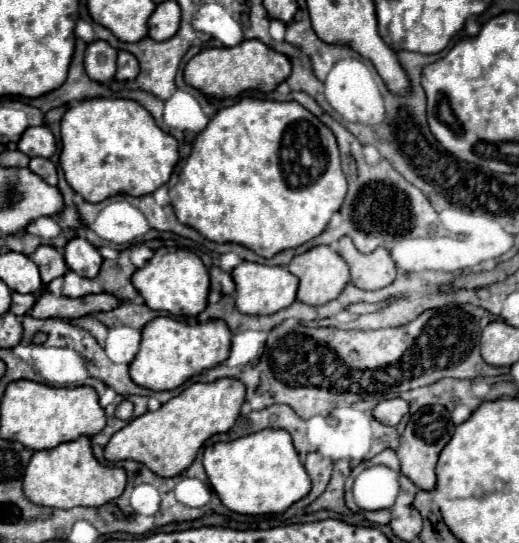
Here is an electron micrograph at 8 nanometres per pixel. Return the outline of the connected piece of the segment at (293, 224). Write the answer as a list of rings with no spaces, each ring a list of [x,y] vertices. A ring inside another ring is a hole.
[[[244,96],[236,104],[232,104],[228,108],[222,108],[222,110],[218,110],[214,114],[214,118],[208,122],[204,132],[200,132],[200,136],[196,136],[196,140],[192,144],[192,152],[190,152],[184,168],[180,170],[180,174],[176,176],[174,184],[170,186],[172,206],[174,206],[174,212],[176,212],[176,218],[182,224],[188,224],[190,228],[194,228],[196,232],[200,232],[204,238],[208,238],[212,242],[242,244],[242,246],[250,248],[252,252],[256,252],[258,256],[264,256],[264,258],[272,258],[274,254],[278,254],[282,250],[288,250],[288,248],[298,248],[304,242],[316,238],[326,228],[326,224],[330,222],[332,214],[340,210],[340,206],[344,202],[344,196],[346,196],[346,178],[344,178],[342,168],[340,168],[338,144],[336,144],[336,138],[334,138],[332,130],[328,126],[324,126],[304,106],[296,104],[294,100],[276,102],[276,100],[262,100],[262,98],[254,98],[254,96]]]

